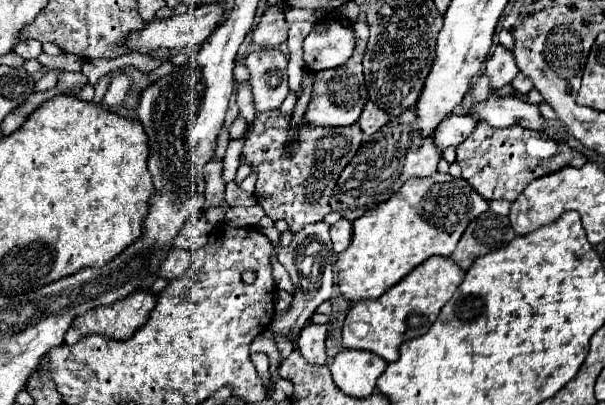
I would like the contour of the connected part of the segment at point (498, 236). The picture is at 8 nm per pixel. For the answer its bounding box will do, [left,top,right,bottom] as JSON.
[451,210,515,270]

